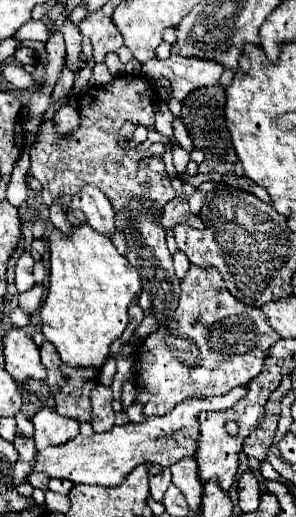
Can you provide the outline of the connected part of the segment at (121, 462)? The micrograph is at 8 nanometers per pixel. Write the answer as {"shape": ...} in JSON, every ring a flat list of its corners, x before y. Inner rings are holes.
{"shape":[[235,387,221,397,207,399,187,399,173,407,163,417,147,417,143,423,127,423,123,427,113,427,107,433,95,433,91,437,77,435,65,445,57,445,51,449,43,449,37,453,37,461,33,471,45,471,49,477,69,479,73,483,85,485,105,485,117,487,125,481,125,477,137,465,161,465,171,467,185,457,195,457,197,441,199,441,199,413,201,411,227,411,231,409,243,395,247,387]]}

